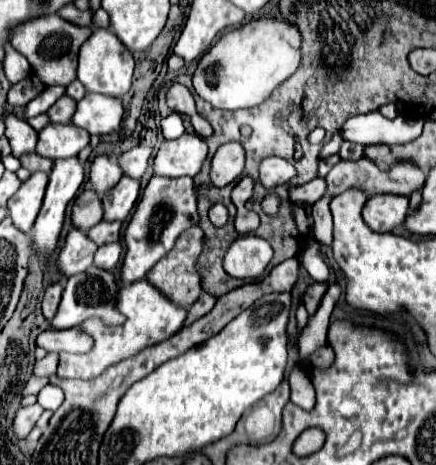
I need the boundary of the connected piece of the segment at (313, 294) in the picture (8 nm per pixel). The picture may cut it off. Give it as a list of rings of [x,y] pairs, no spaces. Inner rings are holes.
[[[315,282],[313,286],[309,286],[309,290],[307,290],[305,298],[303,298],[309,316],[313,316],[313,314],[317,312],[317,308],[319,308],[319,304],[321,304],[321,300],[323,300],[323,294],[325,294],[325,290],[327,290],[327,286],[329,286],[327,282]]]

